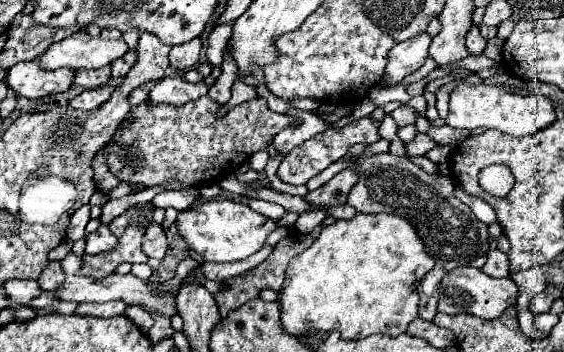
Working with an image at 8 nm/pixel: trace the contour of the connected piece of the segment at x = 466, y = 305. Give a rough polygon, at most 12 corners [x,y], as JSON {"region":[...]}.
{"region":[[475,267],[441,279],[437,309],[495,319],[517,285]]}

